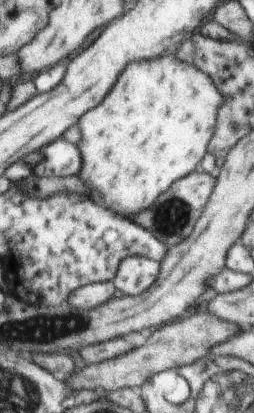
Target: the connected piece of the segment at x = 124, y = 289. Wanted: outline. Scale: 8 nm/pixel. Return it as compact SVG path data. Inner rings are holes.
M132 256L124 261L120 277L115 277L114 285L119 295L137 296L147 291L158 279L160 265L155 259L144 256Z

